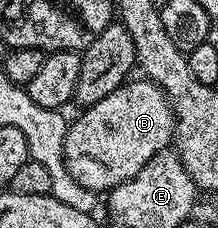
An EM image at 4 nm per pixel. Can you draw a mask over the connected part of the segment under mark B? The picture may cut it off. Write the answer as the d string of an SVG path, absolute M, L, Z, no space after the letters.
M129 80L119 89L110 91L106 99L98 99L98 103L87 106L81 112L84 114L68 126L64 140L66 167L82 187L97 195L138 175L158 151L173 144L176 115L168 96L153 81L139 80Z

